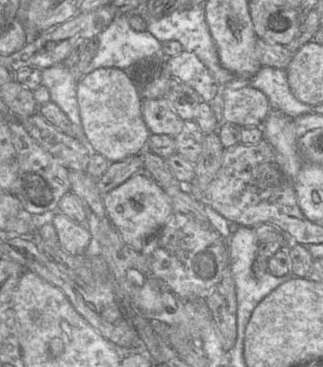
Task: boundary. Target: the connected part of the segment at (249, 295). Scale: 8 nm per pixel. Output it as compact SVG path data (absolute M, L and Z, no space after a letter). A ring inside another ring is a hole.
M246 226L238 227L237 231L227 240L229 267L235 282L237 298L236 340L237 335L242 335L242 340L244 340L246 326L258 303L275 288L293 277L291 273L282 277L275 277L268 271L261 278L255 278L252 265L257 256L258 243L259 240L256 236L255 229Z

